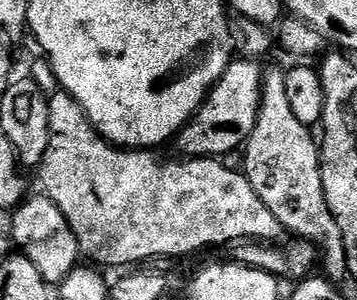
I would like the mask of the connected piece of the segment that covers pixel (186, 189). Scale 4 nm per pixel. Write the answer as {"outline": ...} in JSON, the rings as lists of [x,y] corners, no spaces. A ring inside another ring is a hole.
{"outline":[[[57,90],[57,93],[52,93],[49,96],[49,145],[47,146],[47,154],[43,154],[43,162],[39,166],[39,173],[41,172],[40,191],[49,196],[51,202],[55,202],[55,206],[59,206],[59,210],[63,210],[63,218],[67,218],[67,222],[81,247],[81,255],[86,261],[94,260],[94,262],[89,262],[97,266],[106,264],[109,268],[121,268],[124,264],[137,266],[140,265],[137,264],[140,260],[153,260],[156,256],[189,256],[192,252],[203,251],[204,248],[217,248],[220,244],[231,243],[230,245],[232,245],[234,242],[277,242],[286,235],[285,228],[279,222],[279,218],[275,218],[275,214],[271,214],[271,210],[267,210],[267,206],[263,206],[259,194],[255,194],[255,186],[251,186],[251,182],[245,177],[244,171],[228,168],[225,163],[217,158],[164,160],[163,157],[157,155],[161,154],[153,150],[126,150],[104,140],[87,118],[85,111],[79,106],[79,102],[75,102],[75,98],[70,92]]]}

